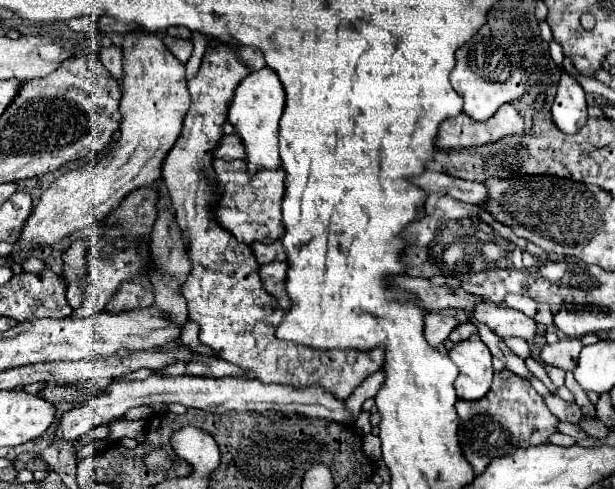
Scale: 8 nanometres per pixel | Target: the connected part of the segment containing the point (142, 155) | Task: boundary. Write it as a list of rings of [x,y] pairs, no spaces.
[[[128,33],[124,35],[124,77],[122,77],[122,99],[120,99],[120,127],[122,135],[116,141],[110,155],[102,157],[96,163],[82,165],[78,169],[66,171],[62,177],[58,177],[40,197],[40,201],[34,205],[30,217],[26,219],[18,245],[40,249],[46,245],[54,245],[62,241],[64,237],[72,235],[74,231],[98,225],[104,221],[132,191],[140,187],[148,187],[154,181],[160,179],[160,167],[166,159],[166,153],[170,151],[170,145],[178,139],[178,131],[182,129],[182,117],[186,115],[186,105],[190,105],[190,95],[186,89],[186,75],[184,65],[166,49],[162,39],[152,33]]]

